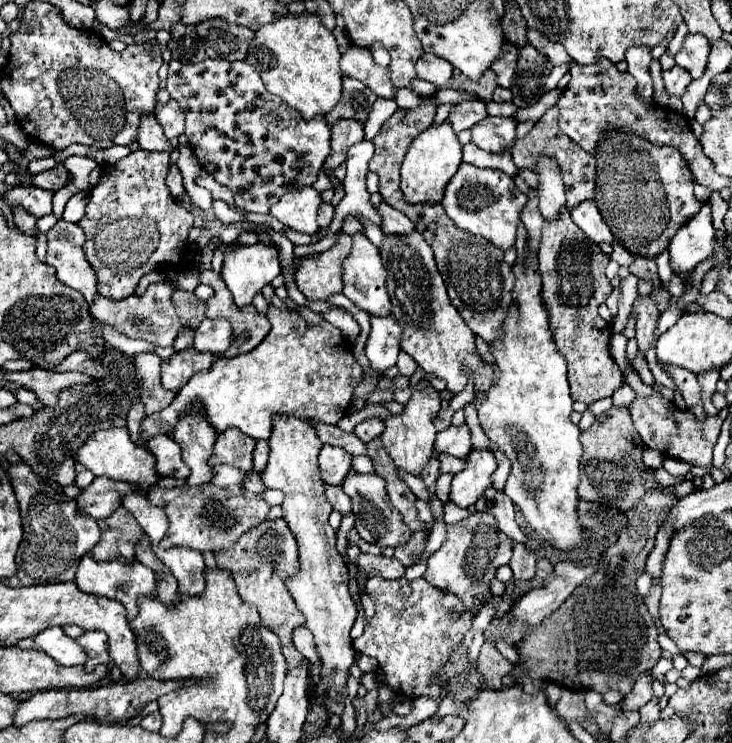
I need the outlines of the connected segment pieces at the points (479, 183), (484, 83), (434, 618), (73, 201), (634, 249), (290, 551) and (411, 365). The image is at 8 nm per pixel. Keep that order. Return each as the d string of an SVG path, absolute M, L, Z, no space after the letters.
M462 163L444 189L442 207L458 229L470 235L480 235L498 249L508 251L516 243L516 229L526 201L528 197L514 185L514 179L504 171L478 169L474 165Z
M492 69L486 71L486 75L484 75L478 83L468 81L462 73L454 75L454 81L456 81L456 87L462 87L462 91L476 95L476 97L478 97L480 101L484 101L484 103L490 103L490 101L492 101L492 91L498 87L496 75L494 75Z
M368 577L366 595L374 601L376 613L364 629L364 635L352 643L354 649L378 661L382 671L380 681L394 693L412 699L422 695L438 697L438 671L448 663L452 651L464 639L464 633L472 627L472 615L462 611L462 615L450 617L454 607L462 607L458 599L454 599L454 595L438 595L436 587L422 577L414 581L406 577L396 581Z
M82 191L76 193L76 195L72 195L70 201L66 203L66 209L64 209L64 213L62 213L62 219L72 221L72 223L78 223L78 221L82 219L82 215L84 215L86 199L88 199L88 195L82 193Z
M612 131L602 141L602 147L598 147L596 163L596 205L614 237L632 255L656 259L668 249L668 243L676 231L684 227L692 217L696 217L702 209L702 203L692 193L694 181L690 179L690 171L686 171L686 163L682 163L682 157L672 147L654 147L652 143L646 143L646 139L626 135L624 131Z
M276 519L276 521L260 523L258 527L242 535L234 547L216 553L216 563L220 569L226 569L232 573L240 599L258 609L260 623L278 635L282 643L282 655L286 657L286 663L288 663L288 671L300 667L304 657L292 645L292 633L296 627L304 625L304 615L296 609L294 599L290 597L286 589L288 577L294 577L300 567L298 565L298 543L290 527L286 525L286 521Z
M400 351L396 367L398 367L398 371L400 371L400 377L406 377L406 379L412 379L414 373L418 371L418 365L414 363L414 359L410 359L404 351Z

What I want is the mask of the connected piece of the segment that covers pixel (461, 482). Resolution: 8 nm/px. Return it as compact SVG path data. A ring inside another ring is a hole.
M474 449L466 459L466 469L452 479L450 501L458 507L470 507L492 485L496 459L488 449Z

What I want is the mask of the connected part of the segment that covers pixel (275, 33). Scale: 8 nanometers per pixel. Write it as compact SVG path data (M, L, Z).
M286 15L278 23L262 27L248 47L246 61L260 73L266 89L292 109L300 111L306 121L318 115L328 115L340 101L340 51L334 35L322 25L318 15Z

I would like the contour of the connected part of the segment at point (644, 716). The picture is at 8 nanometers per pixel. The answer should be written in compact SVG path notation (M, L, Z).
M654 697L654 699L650 699L648 705L644 705L644 707L640 709L640 723L654 723L654 721L658 721L660 709L658 709L656 703L658 703L658 699Z

